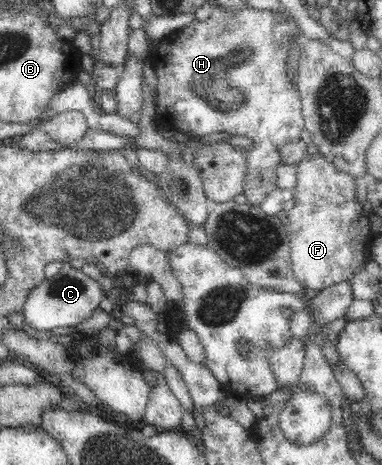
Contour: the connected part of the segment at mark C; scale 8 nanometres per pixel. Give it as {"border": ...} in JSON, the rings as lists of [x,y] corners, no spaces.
{"border":[[[62,263],[61,270],[53,278],[43,280],[28,294],[22,310],[25,324],[42,333],[55,328],[77,326],[80,322],[85,322],[93,314],[93,310],[99,307],[103,295],[108,294],[101,291],[97,281],[85,275],[81,269],[75,269],[69,263]]]}

